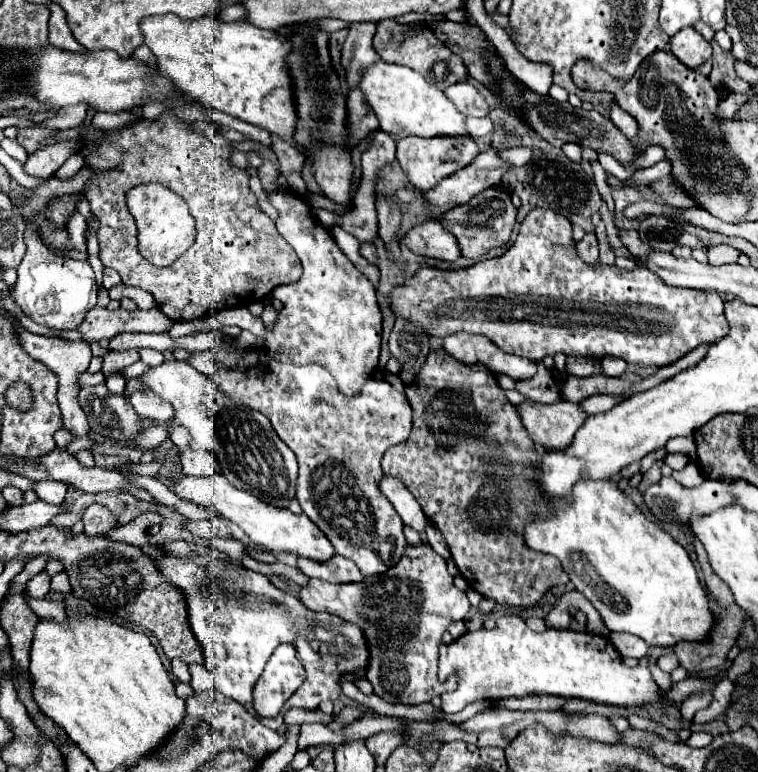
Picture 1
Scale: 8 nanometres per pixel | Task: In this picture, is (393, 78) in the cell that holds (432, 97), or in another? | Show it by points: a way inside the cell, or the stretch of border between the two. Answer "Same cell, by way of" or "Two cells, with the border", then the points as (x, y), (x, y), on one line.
Same cell, by way of (413, 83)

